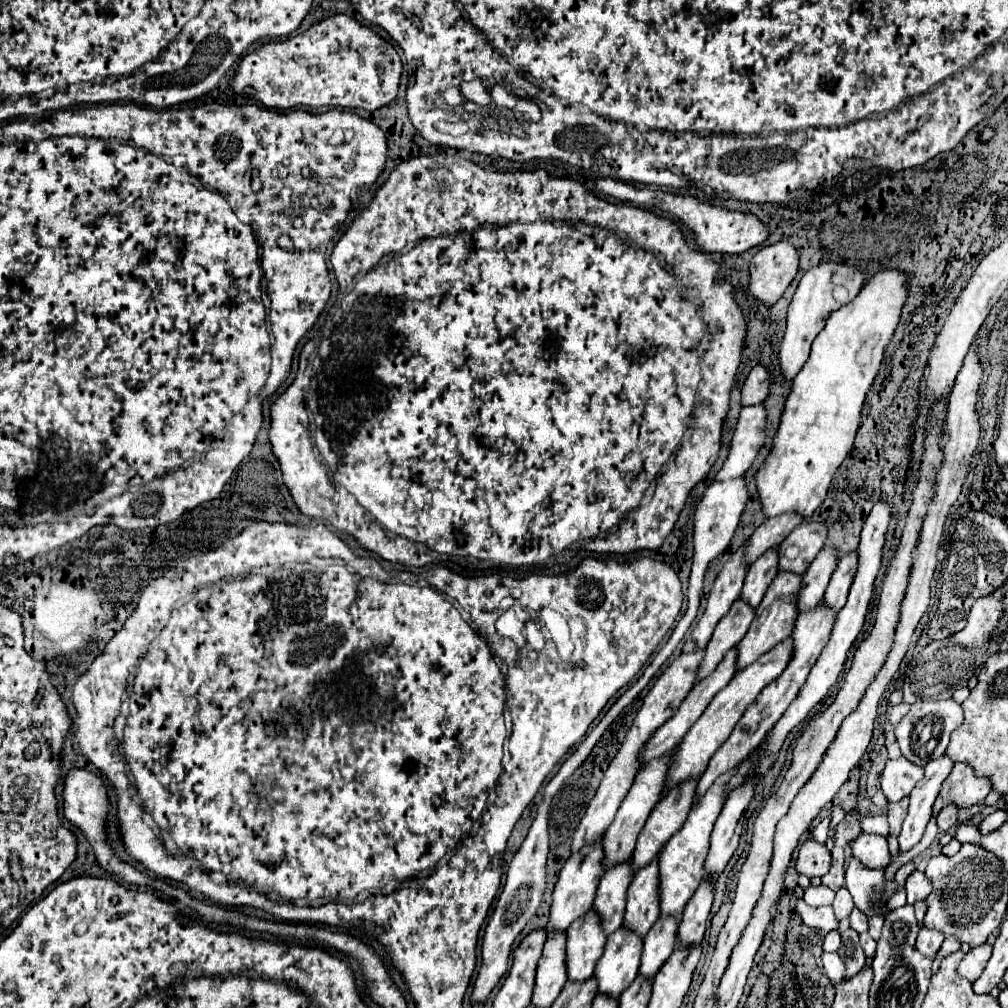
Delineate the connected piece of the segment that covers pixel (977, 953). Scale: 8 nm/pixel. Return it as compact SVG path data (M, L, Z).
M982 943L982 945L978 945L978 947L972 947L972 949L964 955L964 959L960 961L960 965L958 965L958 975L964 977L964 979L968 979L970 983L974 983L974 981L980 977L980 973L984 971L990 955L992 955L990 943Z

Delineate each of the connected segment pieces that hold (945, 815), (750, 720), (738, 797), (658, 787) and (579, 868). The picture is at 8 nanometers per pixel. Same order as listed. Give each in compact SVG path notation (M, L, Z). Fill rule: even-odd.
M944 807L944 811L940 811L940 815L938 815L938 829L944 833L944 831L948 831L952 825L956 825L956 821L958 821L958 811L956 811L956 807Z
M822 605L816 611L810 611L808 615L800 615L798 617L796 627L792 631L794 647L792 647L792 659L788 661L788 667L782 671L780 677L776 677L768 687L762 689L762 693L758 695L758 699L744 713L744 719L740 719L740 723L736 723L736 731L732 731L732 735L728 737L728 743L724 743L724 747L720 747L720 751L716 751L716 755L712 755L712 763L708 763L708 771L704 771L704 775L698 781L696 795L694 795L694 801L692 801L694 805L704 797L704 793L712 787L712 783L720 775L724 775L726 771L730 771L738 763L742 763L760 745L760 741L766 737L766 733L772 731L774 723L784 715L786 707L796 699L796 695L800 693L802 685L806 683L806 677L808 677L812 665L816 663L820 651L828 643L828 635L830 635L834 619L836 619L836 615L832 615L832 611L828 611L828 607L824 609Z
M750 781L748 785L738 787L736 793L732 791L732 797L726 799L722 813L718 815L718 819L714 823L714 831L712 831L712 839L710 839L710 851L708 851L708 857L704 863L706 877L712 883L718 881L720 873L726 869L734 851L738 849L740 835L742 835L744 811L748 809L748 803L754 795L754 787L756 787L756 781Z
M668 755L668 759L656 759L656 763L648 765L648 771L640 771L640 775L636 775L626 799L622 801L616 819L612 821L612 825L608 827L608 831L604 833L602 839L602 847L604 847L604 859L602 859L602 867L604 871L624 863L624 859L628 861L632 857L632 847L636 847L636 837L642 831L648 815L652 813L652 809L656 807L656 803L660 801L660 795L664 791L664 781L666 781L666 771L668 771L668 761L672 759L672 755Z
M596 843L596 847L584 847L584 851L580 851L580 855L570 855L570 859L566 861L566 865L562 867L562 871L558 875L558 883L552 893L552 905L550 905L550 917L546 923L546 933L564 931L576 919L586 915L592 909L598 881L600 881L600 843Z

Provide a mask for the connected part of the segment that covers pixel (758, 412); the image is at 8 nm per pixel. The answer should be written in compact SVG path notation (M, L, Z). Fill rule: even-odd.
M762 405L744 407L740 411L734 437L728 449L728 457L718 475L714 477L714 481L726 481L744 475L744 471L752 465L754 457L758 455L758 449L764 443L764 423L766 413Z

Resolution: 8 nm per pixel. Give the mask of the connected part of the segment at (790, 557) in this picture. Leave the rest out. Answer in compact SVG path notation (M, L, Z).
M816 521L800 523L778 547L778 571L804 575L826 543L826 527Z

